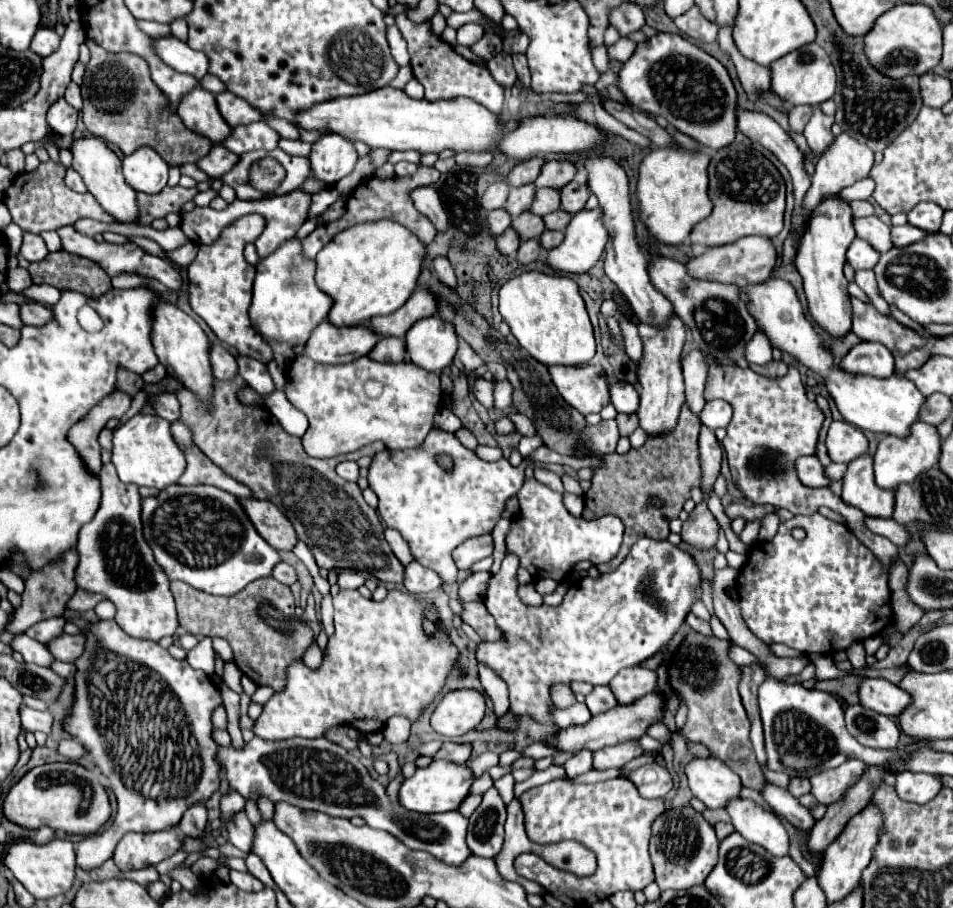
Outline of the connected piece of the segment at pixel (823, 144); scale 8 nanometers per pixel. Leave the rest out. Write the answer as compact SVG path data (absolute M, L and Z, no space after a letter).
M816 106L810 122L804 128L804 136L808 140L808 146L818 158L824 156L824 148L828 148L828 144L832 144L832 140L834 140L834 134L830 130L832 124L834 124L834 116L824 116L820 112L820 108Z

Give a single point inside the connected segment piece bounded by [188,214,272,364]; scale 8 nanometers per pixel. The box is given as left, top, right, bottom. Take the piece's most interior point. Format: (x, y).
(223, 290)

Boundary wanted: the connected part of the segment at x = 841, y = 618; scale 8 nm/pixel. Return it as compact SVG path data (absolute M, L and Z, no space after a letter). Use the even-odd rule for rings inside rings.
M810 514L810 516L794 516L792 520L780 524L778 534L770 540L770 542L756 542L750 548L748 554L748 562L746 566L740 570L740 576L736 580L736 590L740 594L740 610L742 610L742 618L748 624L748 628L766 644L786 644L790 648L796 648L804 654L834 654L836 650L846 650L852 642L860 642L868 636L876 636L880 634L890 622L892 622L892 604L890 604L890 590L888 590L888 574L884 574L884 568L880 564L880 560L840 522L834 522L822 514ZM792 528L804 528L806 530L806 538L804 540L794 540L792 538Z

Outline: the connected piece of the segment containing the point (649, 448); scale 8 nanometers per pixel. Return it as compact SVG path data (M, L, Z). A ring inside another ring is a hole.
M688 404L680 410L678 424L672 432L664 436L652 436L638 450L630 450L626 454L612 452L608 456L596 456L584 450L588 458L600 458L602 464L592 468L592 486L586 492L584 514L588 520L600 518L604 514L618 516L624 526L624 542L616 558L600 564L600 572L612 572L628 554L630 546L642 538L666 538L670 534L670 520L678 518L684 502L690 498L690 488L700 484L700 464L698 464L698 432L700 418L694 414Z

